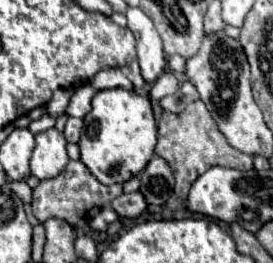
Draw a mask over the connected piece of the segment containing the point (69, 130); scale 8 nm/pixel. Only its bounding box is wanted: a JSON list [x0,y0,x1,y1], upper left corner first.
[63,118,83,142]

